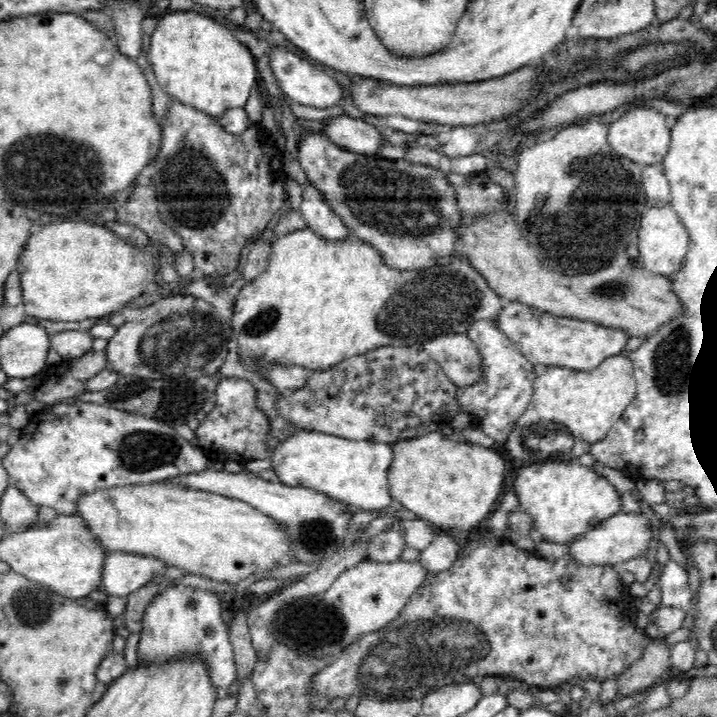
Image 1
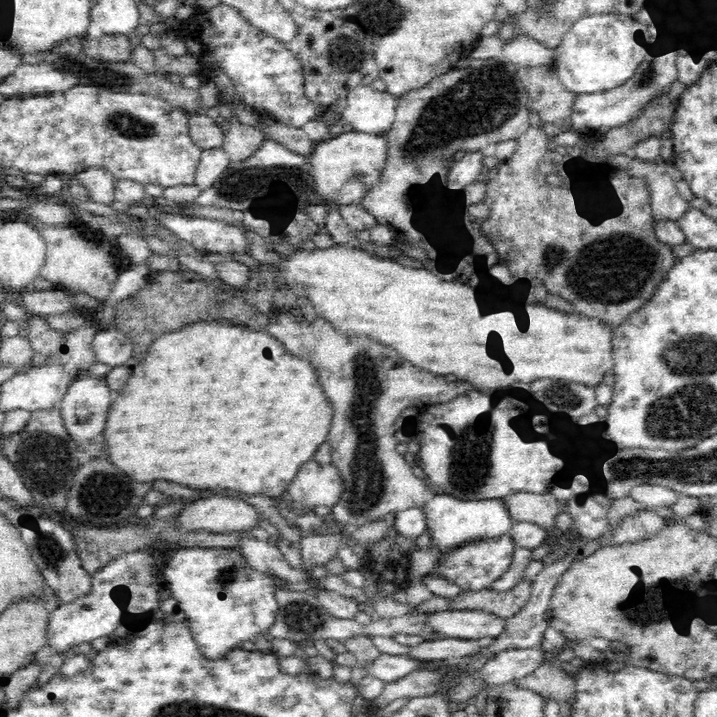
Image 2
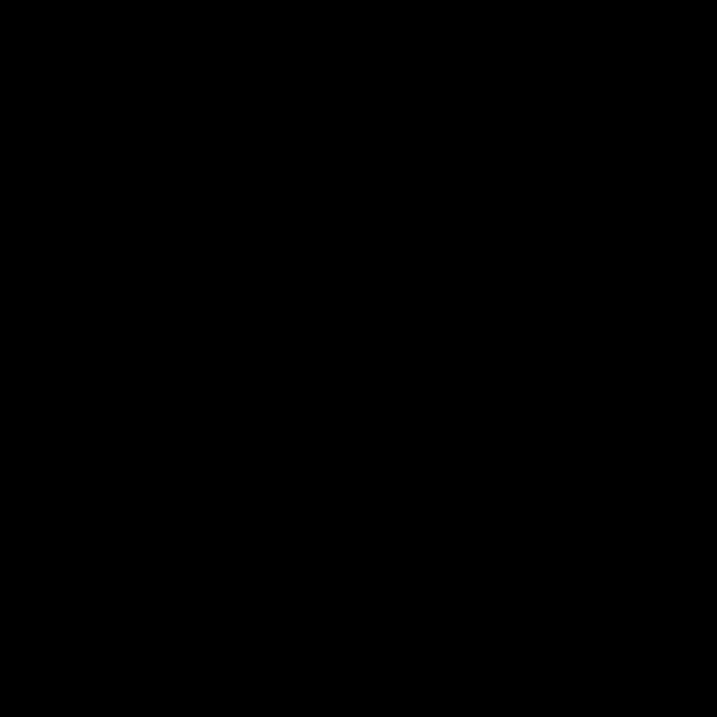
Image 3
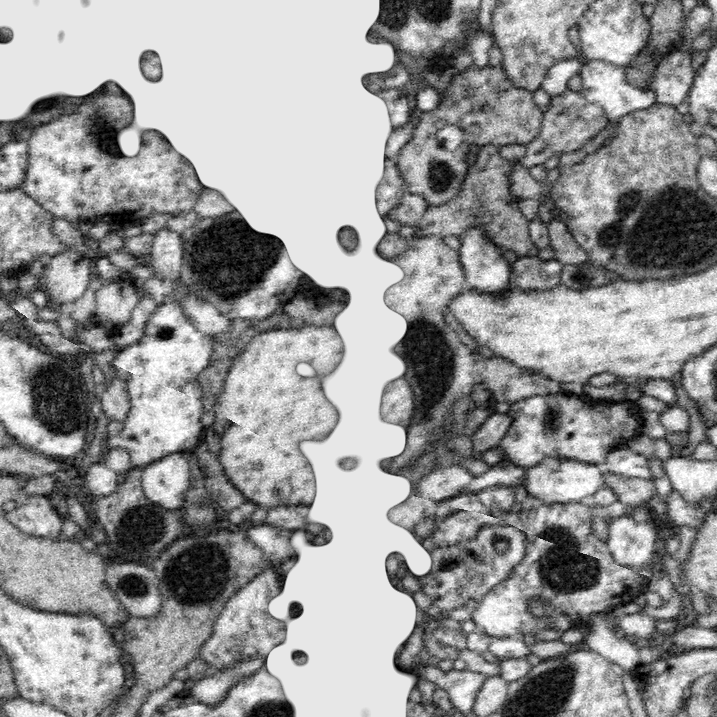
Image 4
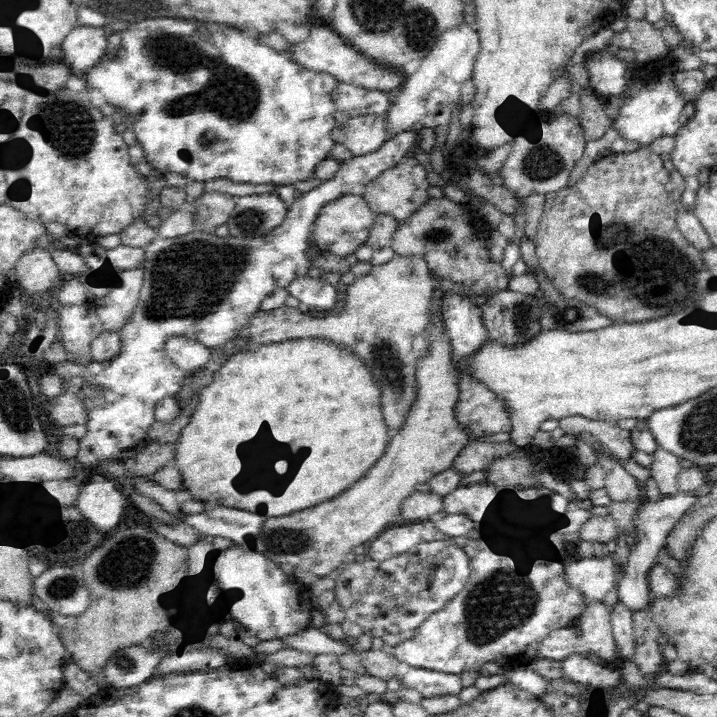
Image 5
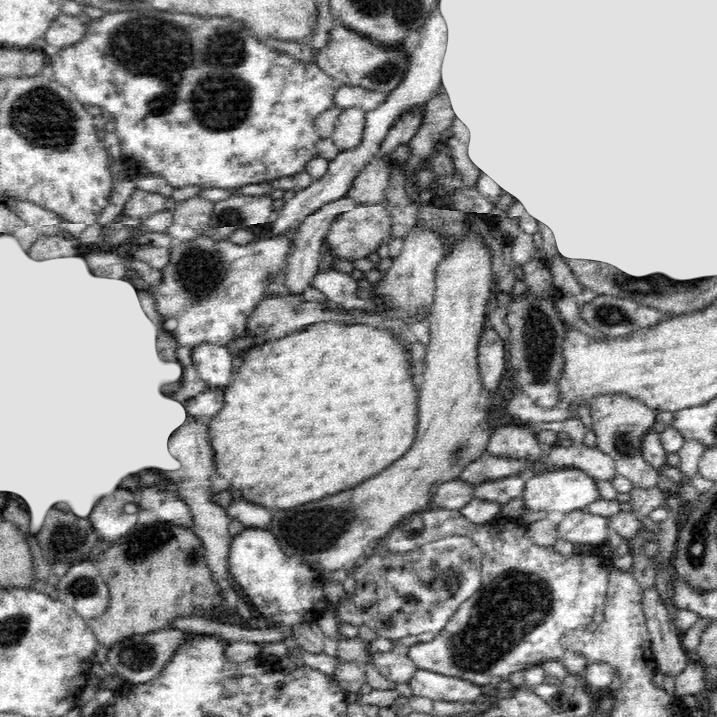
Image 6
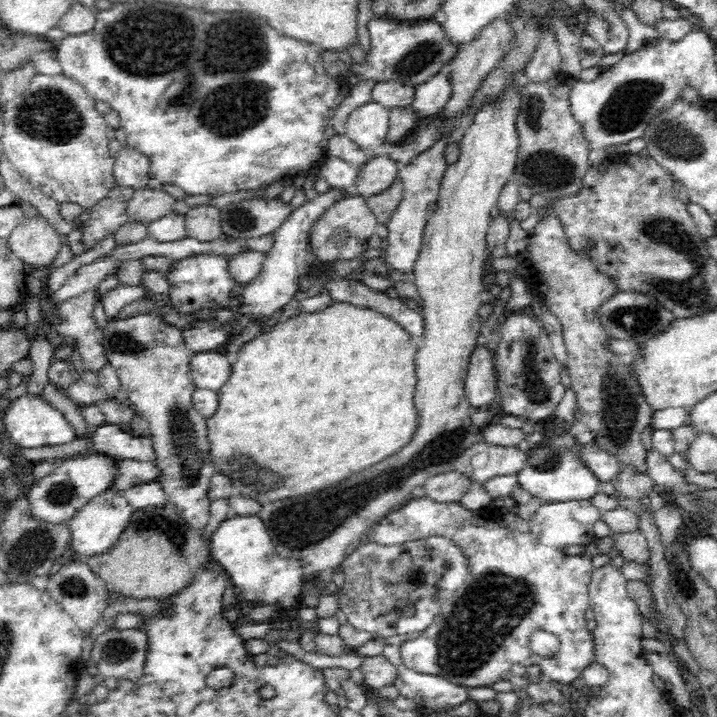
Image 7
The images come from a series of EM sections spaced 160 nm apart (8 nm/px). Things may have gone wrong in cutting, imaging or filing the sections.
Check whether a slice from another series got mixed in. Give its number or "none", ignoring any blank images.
1

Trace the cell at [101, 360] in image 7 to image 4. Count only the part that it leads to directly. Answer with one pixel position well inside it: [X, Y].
[115, 303]

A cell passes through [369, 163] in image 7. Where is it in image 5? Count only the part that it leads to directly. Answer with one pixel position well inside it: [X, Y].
[401, 191]

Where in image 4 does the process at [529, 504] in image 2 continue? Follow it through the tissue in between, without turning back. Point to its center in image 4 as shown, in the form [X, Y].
[633, 493]

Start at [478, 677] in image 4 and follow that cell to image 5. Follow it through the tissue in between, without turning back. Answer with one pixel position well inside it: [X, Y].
[379, 716]

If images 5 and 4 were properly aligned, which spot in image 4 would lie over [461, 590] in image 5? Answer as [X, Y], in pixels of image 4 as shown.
[531, 561]

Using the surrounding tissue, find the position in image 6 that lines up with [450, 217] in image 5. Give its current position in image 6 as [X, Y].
[464, 217]

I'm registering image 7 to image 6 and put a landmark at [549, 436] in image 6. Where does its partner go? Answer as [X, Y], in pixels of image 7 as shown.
[535, 436]

